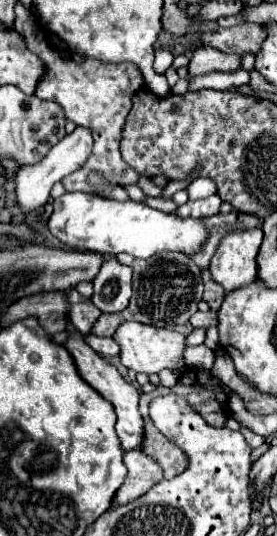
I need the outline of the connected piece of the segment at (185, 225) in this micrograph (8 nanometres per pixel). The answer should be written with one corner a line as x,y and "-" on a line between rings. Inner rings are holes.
65,193
53,201
53,215
47,221
51,235
61,243
115,257
117,253
129,253
133,257
149,259
163,251
181,251
183,255
195,255
205,245
209,231
199,219
183,219
177,213
161,213
143,203
115,201
93,197
87,193

